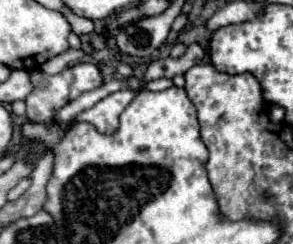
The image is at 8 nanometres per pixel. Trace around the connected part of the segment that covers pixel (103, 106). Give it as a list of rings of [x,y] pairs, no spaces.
[[[120,90],[116,94],[110,94],[108,98],[100,100],[96,106],[84,110],[84,114],[80,114],[80,118],[76,118],[76,122],[84,120],[84,122],[92,122],[102,134],[112,134],[112,130],[116,130],[118,126],[118,116],[124,110],[124,106],[128,106],[128,102],[132,102],[136,92],[132,90]]]

